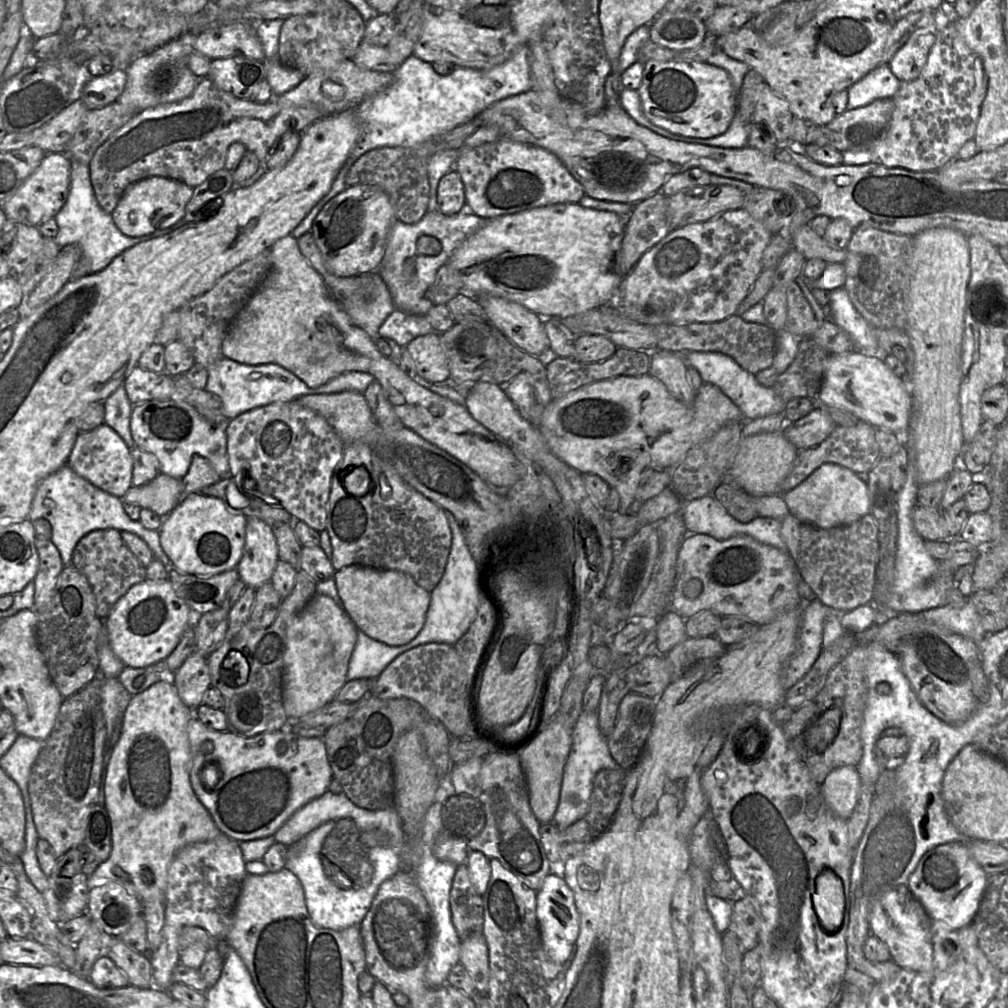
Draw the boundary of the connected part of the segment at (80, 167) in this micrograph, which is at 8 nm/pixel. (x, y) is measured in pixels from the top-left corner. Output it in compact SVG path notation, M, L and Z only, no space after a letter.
M66 152L65 155L71 162L71 182L66 203L55 216L59 230L54 239L60 248L71 244L78 246L81 251L81 257L87 259L89 262L89 274L100 272L116 256L136 244L164 236L185 224L183 221L180 221L169 228L157 230L140 237L124 235L115 225L112 213L106 213L98 204L90 180L89 167L73 159Z

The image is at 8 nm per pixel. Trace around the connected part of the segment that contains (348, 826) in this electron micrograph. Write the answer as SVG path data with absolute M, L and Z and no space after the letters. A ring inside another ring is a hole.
M350 818L336 821L322 845L321 860L329 879L334 879L340 887L345 887L345 889L364 888L373 878L374 868L369 858L369 847L361 841L361 832ZM342 879L345 879L345 883Z

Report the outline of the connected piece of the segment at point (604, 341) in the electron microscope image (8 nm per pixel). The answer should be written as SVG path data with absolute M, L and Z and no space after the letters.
M578 335L573 360L579 363L602 362L612 357L618 347L602 335Z

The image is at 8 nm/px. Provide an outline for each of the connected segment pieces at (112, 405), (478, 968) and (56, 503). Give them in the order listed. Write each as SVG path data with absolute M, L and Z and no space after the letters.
M123 384L103 403L105 407L104 423L122 438L128 448L136 447L130 431L133 404L129 401Z
M483 933L460 942L460 964L470 974L476 991L487 994L489 989L489 949Z
M64 465L39 483L28 519L32 522L38 519L46 519L50 522L51 541L58 549L65 566L72 565L74 549L85 535L100 529L116 529L139 536L149 546L154 558L162 562L167 572L175 569L161 547L157 530L146 529L138 520L132 520L125 512L120 498L94 486L77 475L68 465Z

